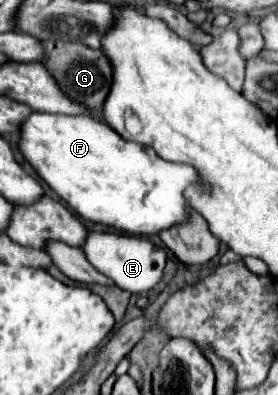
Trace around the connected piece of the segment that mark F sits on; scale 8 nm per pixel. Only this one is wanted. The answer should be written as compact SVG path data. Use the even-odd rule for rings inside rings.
M32 112L32 118L28 118L28 122L24 122L24 130L20 130L18 150L24 160L36 170L36 174L74 212L78 212L78 216L126 234L158 234L160 230L182 222L188 216L190 208L188 200L184 198L184 188L200 180L192 166L170 164L162 160L150 146L140 146L136 142L124 140L110 126L88 116Z

